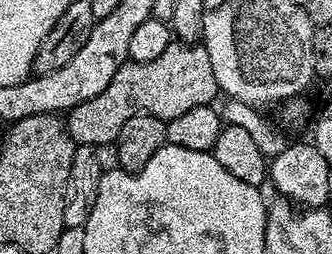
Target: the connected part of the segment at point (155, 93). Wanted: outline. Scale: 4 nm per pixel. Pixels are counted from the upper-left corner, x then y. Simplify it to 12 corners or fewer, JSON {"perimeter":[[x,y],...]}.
{"perimeter":[[174,40],[126,61],[67,114],[78,145],[116,142],[146,113],[166,122],[213,105],[204,44]]}

